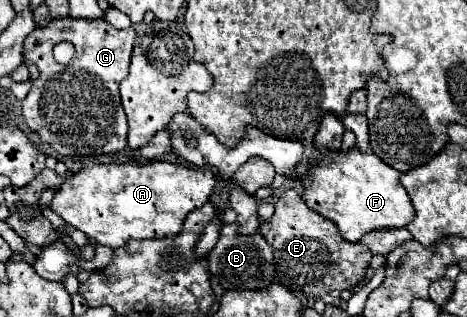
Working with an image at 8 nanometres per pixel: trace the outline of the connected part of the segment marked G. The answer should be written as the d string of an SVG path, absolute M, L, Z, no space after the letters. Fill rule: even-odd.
M54 19L48 27L38 27L30 37L24 41L24 57L30 59L38 71L40 77L32 83L30 93L22 101L22 115L32 131L40 135L42 141L46 141L56 153L70 155L70 157L86 157L86 155L102 155L102 153L118 153L126 149L126 115L120 103L118 85L122 79L128 77L128 65L130 65L134 47L136 31L130 29L116 29L106 19ZM68 41L74 45L76 53L74 59L68 65L60 65L52 57L52 49L56 43Z

